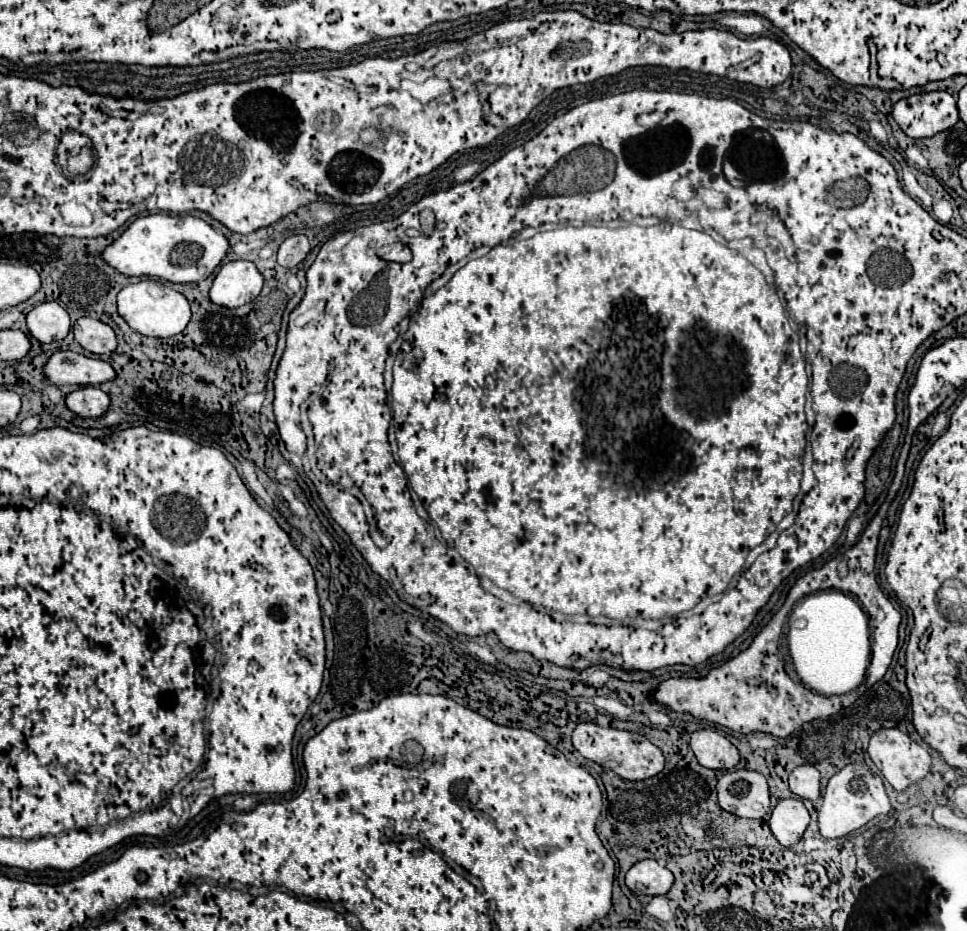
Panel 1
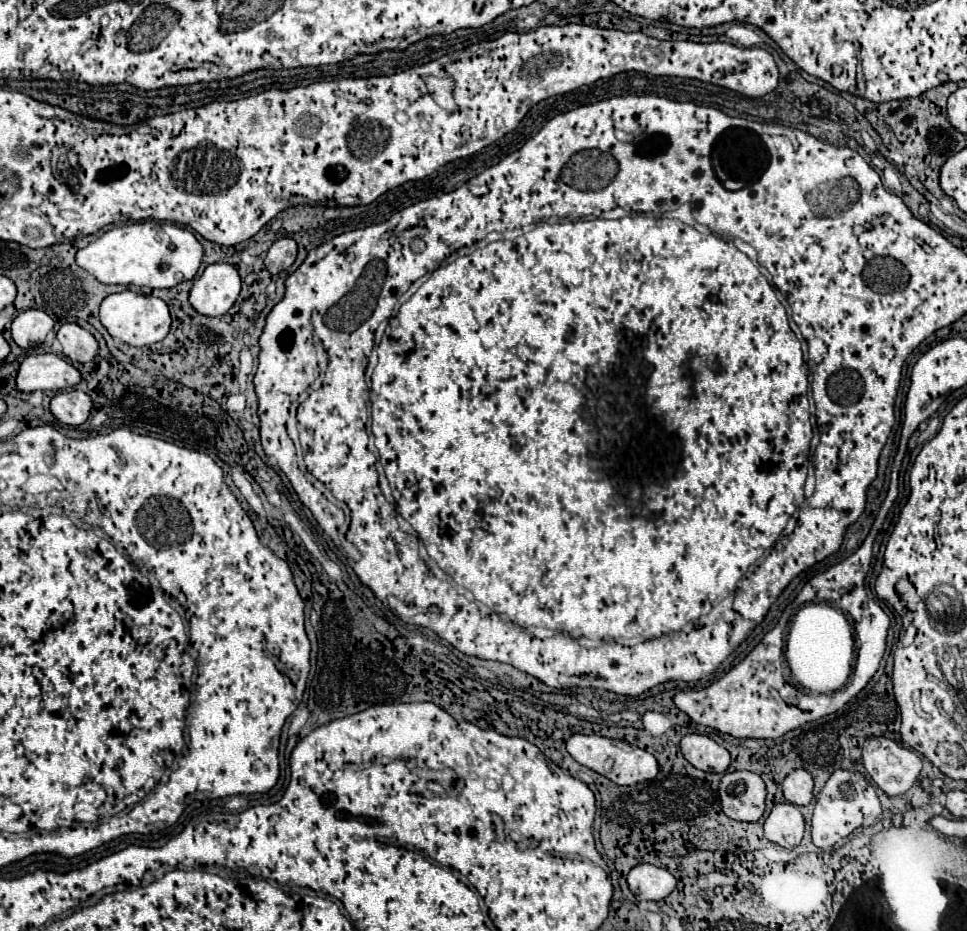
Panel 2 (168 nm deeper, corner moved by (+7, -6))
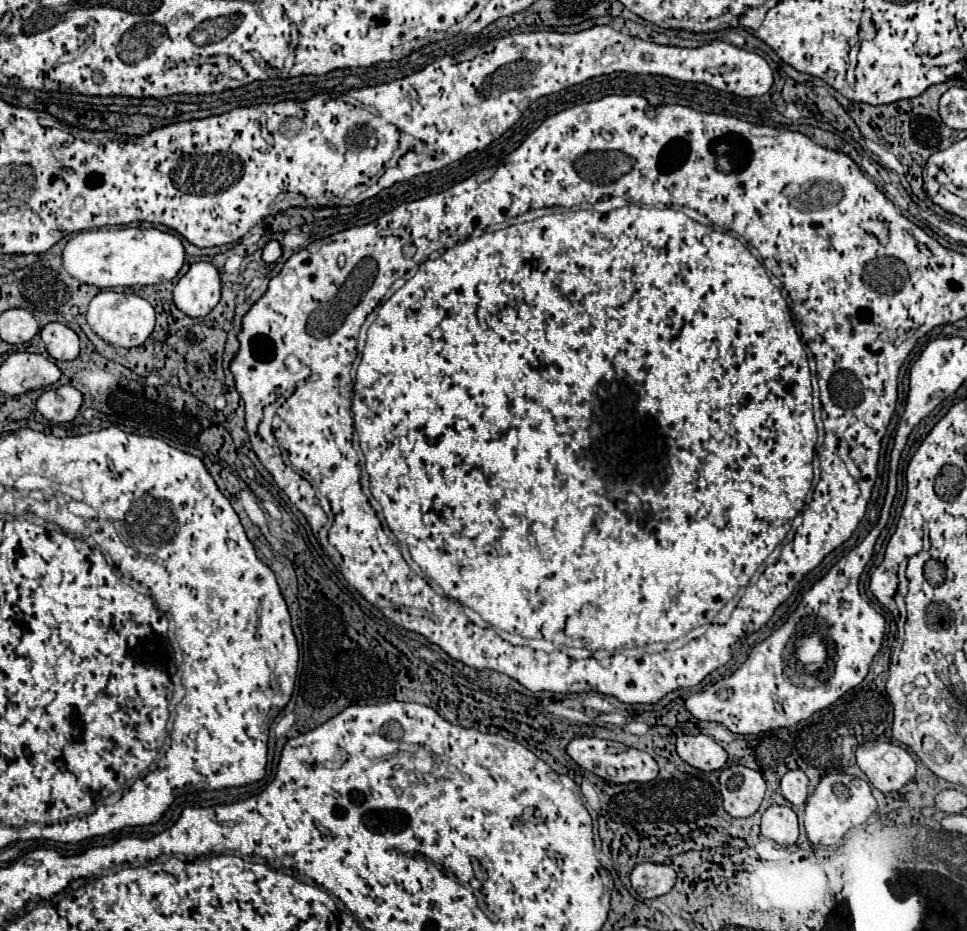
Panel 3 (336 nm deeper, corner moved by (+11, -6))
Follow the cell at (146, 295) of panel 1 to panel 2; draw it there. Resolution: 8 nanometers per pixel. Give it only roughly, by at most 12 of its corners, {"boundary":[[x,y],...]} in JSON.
{"boundary":[[131,289],[101,303],[101,323],[133,347],[171,329],[169,305]]}

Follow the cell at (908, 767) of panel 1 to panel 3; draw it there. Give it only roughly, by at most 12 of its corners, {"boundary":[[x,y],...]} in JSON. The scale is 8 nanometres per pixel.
{"boundary":[[863,743],[857,765],[883,793],[915,775],[913,757],[893,743]]}

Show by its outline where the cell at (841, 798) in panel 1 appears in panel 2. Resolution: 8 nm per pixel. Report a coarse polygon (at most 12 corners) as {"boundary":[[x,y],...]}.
{"boundary":[[833,771],[817,795],[811,831],[833,847],[881,815],[873,785]]}

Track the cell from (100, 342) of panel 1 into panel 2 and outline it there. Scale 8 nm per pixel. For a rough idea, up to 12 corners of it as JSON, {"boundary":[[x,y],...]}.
{"boundary":[[63,323],[57,339],[71,361],[89,363],[99,353],[95,337]]}

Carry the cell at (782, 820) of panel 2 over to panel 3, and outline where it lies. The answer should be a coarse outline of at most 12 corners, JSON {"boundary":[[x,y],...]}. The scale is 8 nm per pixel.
{"boundary":[[771,805],[761,833],[783,847],[799,837],[795,811]]}

